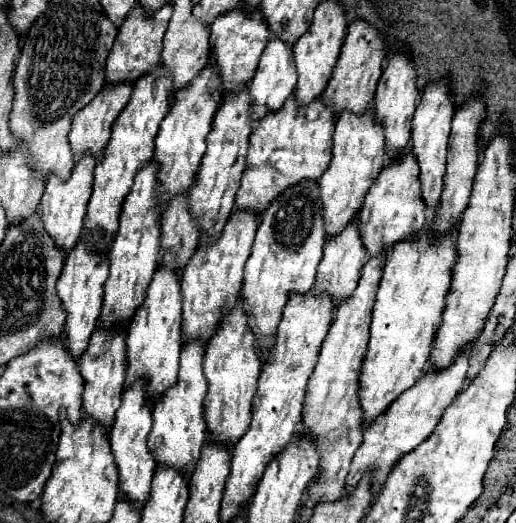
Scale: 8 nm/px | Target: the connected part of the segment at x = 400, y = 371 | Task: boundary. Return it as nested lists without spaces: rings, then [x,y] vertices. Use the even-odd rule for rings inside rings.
[[[457,228],[451,236],[443,236],[439,244],[431,244],[431,234],[427,232],[419,244],[399,244],[399,248],[391,248],[391,252],[387,252],[387,264],[383,268],[383,278],[373,306],[369,348],[359,378],[359,400],[365,410],[365,424],[379,416],[391,400],[423,376],[439,324],[443,322],[453,260],[459,256],[455,240]]]

